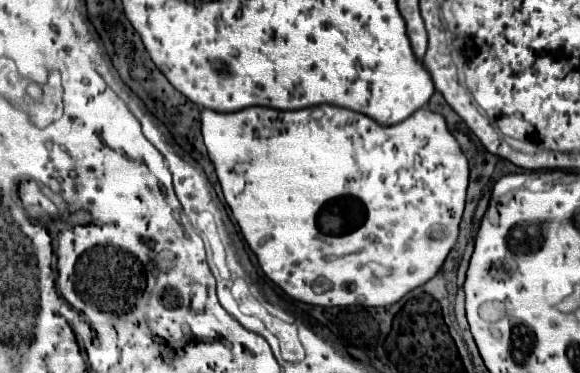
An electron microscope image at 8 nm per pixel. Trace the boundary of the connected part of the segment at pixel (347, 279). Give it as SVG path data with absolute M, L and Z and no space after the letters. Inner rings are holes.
M251 106L239 112L215 112L215 110L201 110L201 132L203 140L207 146L209 160L215 166L217 178L221 182L221 190L225 196L225 202L229 204L233 218L237 220L241 234L253 254L259 258L259 266L265 272L269 280L273 280L285 294L291 298L311 304L311 306L321 306L321 308L333 308L333 306L365 306L365 308L387 308L389 304L397 304L403 296L407 296L409 290L419 288L421 284L427 284L431 278L441 272L449 252L455 248L457 238L459 238L459 224L463 218L465 210L465 198L467 198L467 186L469 186L469 162L461 152L459 142L451 136L447 130L445 118L437 112L431 112L429 108L419 108L415 114L411 114L407 120L393 124L393 126L381 126L373 118L345 110L341 106L315 106L315 108L303 108L303 110L293 110L293 112L281 112L281 110L271 110L265 106ZM385 244L391 244L391 262L389 262L389 252L385 252ZM329 248L361 248L361 252L353 254L341 254L339 256L339 276L321 276L315 270L321 268L319 264L323 262L327 268L329 260Z

